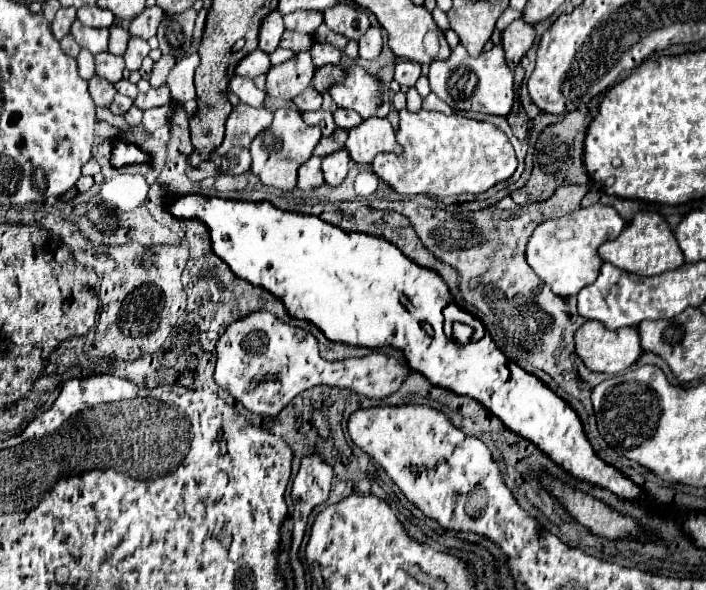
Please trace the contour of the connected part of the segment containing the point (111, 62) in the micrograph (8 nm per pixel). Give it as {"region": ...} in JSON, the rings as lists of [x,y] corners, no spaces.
{"region":[[[99,52],[95,56],[95,68],[97,68],[97,74],[101,78],[107,78],[109,82],[115,84],[123,78],[125,62],[123,62],[123,56],[115,56],[115,54],[109,54],[109,52]]]}

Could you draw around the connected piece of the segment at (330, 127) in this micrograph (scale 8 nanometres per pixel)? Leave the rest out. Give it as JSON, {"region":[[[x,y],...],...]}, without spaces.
{"region":[[[317,110],[317,112],[305,112],[303,114],[303,120],[309,124],[309,126],[319,126],[323,136],[327,134],[333,134],[333,130],[337,128],[335,122],[333,122],[333,114],[329,110]]]}

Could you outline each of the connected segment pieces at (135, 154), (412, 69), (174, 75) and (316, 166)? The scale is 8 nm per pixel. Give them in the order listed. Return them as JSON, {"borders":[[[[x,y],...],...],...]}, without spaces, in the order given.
{"borders":[[[[115,140],[113,150],[111,150],[111,166],[127,166],[127,164],[137,164],[137,162],[151,162],[151,154],[141,150],[135,144],[129,144],[125,140]]],[[[405,60],[405,62],[399,62],[395,68],[395,80],[401,86],[409,86],[409,88],[415,86],[419,76],[421,76],[421,64],[417,64],[417,62]]],[[[191,54],[187,58],[181,58],[173,70],[169,72],[169,78],[167,78],[167,84],[171,88],[171,94],[173,94],[173,100],[183,104],[187,100],[193,100],[197,98],[195,96],[195,84],[193,84],[193,74],[195,74],[195,68],[199,66],[199,56],[197,54]]],[[[311,156],[301,168],[299,168],[299,184],[297,188],[301,190],[311,190],[321,186],[323,180],[323,172],[321,172],[321,158],[319,156]]]]}

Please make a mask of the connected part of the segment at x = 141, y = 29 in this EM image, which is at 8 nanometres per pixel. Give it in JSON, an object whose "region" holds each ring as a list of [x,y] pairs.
{"region":[[[153,6],[153,8],[145,8],[139,16],[133,18],[131,26],[129,26],[129,32],[131,36],[139,36],[139,38],[151,38],[157,34],[157,28],[159,28],[159,22],[163,20],[163,10],[159,6]]]}

